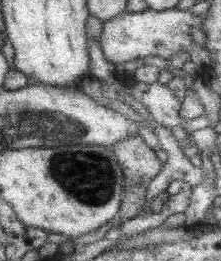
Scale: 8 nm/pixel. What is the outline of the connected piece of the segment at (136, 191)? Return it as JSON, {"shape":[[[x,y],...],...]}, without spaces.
{"shape":[[[139,135],[118,141],[111,148],[125,177],[124,199],[115,218],[122,225],[139,215],[148,184],[161,171],[163,162]]]}

